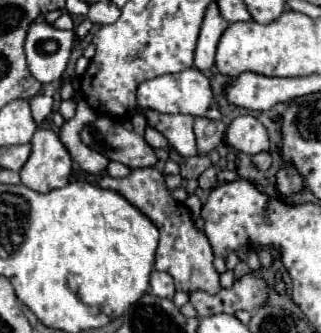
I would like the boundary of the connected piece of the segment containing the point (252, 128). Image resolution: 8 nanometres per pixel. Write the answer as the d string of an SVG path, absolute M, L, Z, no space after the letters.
M239 115L237 119L233 119L225 131L225 139L237 151L249 155L269 151L267 129L253 115Z

